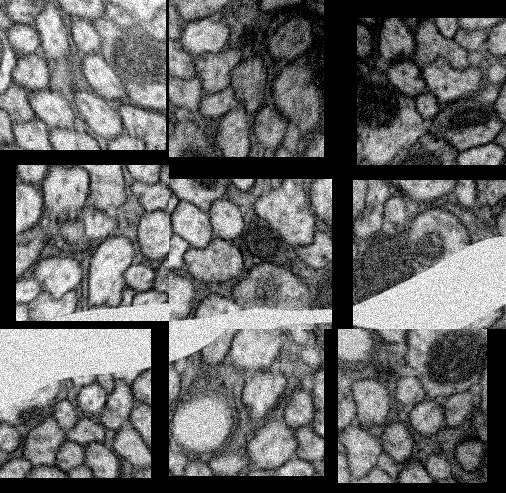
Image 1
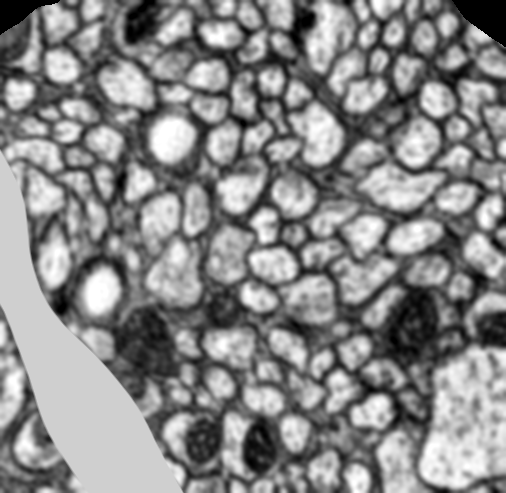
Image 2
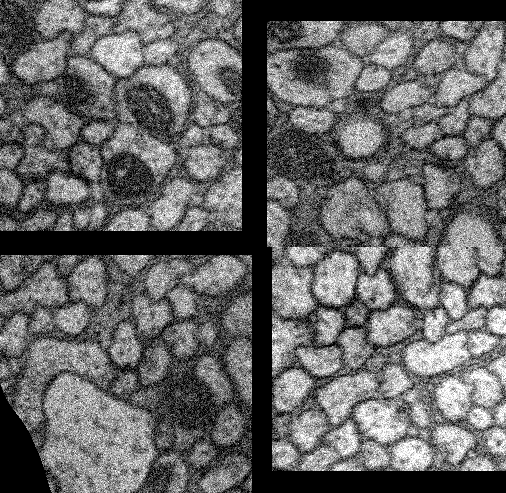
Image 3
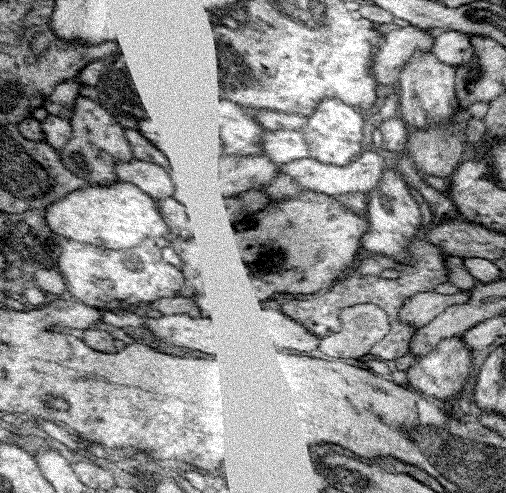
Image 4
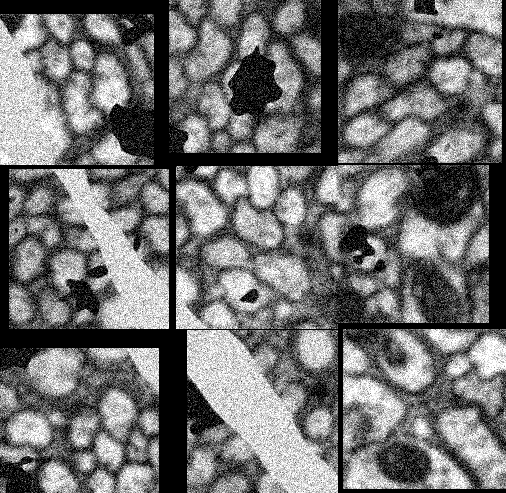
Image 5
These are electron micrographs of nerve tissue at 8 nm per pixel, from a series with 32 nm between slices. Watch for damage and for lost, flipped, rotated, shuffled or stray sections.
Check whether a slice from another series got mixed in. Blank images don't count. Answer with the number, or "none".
4

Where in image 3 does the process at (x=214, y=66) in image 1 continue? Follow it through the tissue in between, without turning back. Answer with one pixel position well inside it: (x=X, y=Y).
(x=149, y=320)

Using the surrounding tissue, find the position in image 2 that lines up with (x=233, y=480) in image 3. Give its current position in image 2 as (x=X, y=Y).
(x=487, y=242)

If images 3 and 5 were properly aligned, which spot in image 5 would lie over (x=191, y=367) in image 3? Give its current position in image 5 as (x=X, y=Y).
(x=355, y=68)

